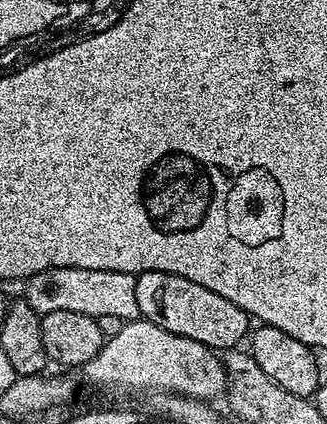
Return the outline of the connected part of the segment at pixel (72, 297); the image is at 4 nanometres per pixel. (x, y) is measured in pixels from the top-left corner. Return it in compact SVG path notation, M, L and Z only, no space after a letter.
M55 267L24 282L23 300L42 315L51 311L79 311L79 315L99 317L115 315L123 322L141 317L139 298L135 296L136 276L123 271L87 271L87 267Z

